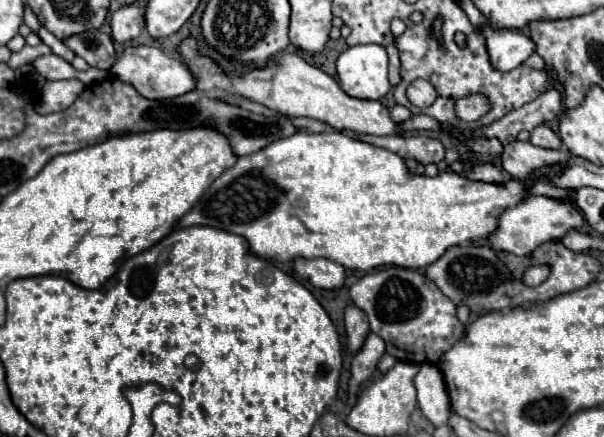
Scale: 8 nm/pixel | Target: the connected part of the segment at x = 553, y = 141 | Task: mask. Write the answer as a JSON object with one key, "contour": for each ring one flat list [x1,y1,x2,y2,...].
{"contour":[[537,126,537,128,533,128,529,142,533,146,541,146,541,148,555,148,555,150,561,148,559,136,549,126]]}

